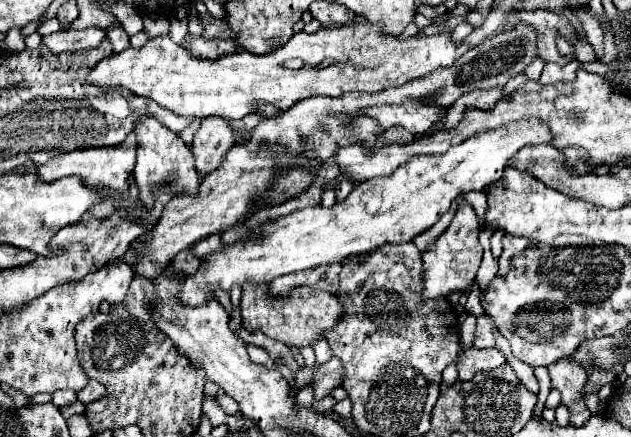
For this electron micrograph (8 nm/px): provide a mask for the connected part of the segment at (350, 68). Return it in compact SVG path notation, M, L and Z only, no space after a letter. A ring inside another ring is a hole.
M352 22L338 28L320 28L314 34L294 34L282 48L268 52L268 54L256 55L247 51L240 51L223 55L216 60L194 58L190 52L180 52L180 46L174 44L169 36L160 36L150 40L142 48L128 48L120 54L112 54L110 58L100 60L88 74L86 82L94 84L98 88L104 88L106 94L110 94L114 88L124 88L136 96L150 98L162 108L184 116L184 118L244 118L246 114L252 114L258 110L260 104L272 104L278 110L288 110L296 102L310 98L310 96L330 96L340 98L346 92L380 92L390 86L402 86L408 80L422 78L430 72L434 72L438 66L452 66L456 58L460 58L468 50L466 44L452 42L450 32L440 32L434 36L410 36L406 40L400 40L392 34L384 34L378 24L366 24L366 22ZM300 58L304 60L304 66L300 70L288 70L282 64L286 60ZM326 58L336 60L330 68L320 70L318 64Z

